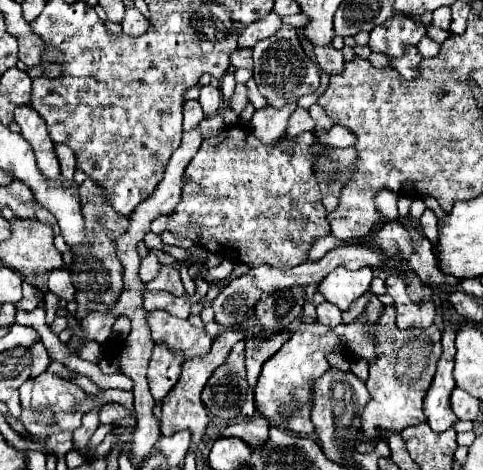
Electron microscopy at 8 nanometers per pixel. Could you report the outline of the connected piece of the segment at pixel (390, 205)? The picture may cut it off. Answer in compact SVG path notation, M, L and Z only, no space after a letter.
M380 190L376 194L376 206L384 212L386 218L398 218L398 208L396 208L398 196L390 190Z

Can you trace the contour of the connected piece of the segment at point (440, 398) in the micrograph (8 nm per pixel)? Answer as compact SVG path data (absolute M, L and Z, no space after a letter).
M442 300L442 316L444 316L444 332L442 332L444 352L442 352L442 358L438 360L438 370L432 380L432 386L424 398L424 414L434 432L444 432L458 420L450 406L450 394L456 388L456 382L452 378L454 354L456 354L456 346L454 346L456 330L450 322L450 312L446 306L446 300Z

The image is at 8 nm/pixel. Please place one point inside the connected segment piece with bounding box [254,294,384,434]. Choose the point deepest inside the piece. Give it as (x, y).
(284, 391)

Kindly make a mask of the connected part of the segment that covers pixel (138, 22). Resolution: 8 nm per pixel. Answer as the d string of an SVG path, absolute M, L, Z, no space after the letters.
M128 8L122 20L122 32L128 36L140 36L148 30L148 18L138 8Z

